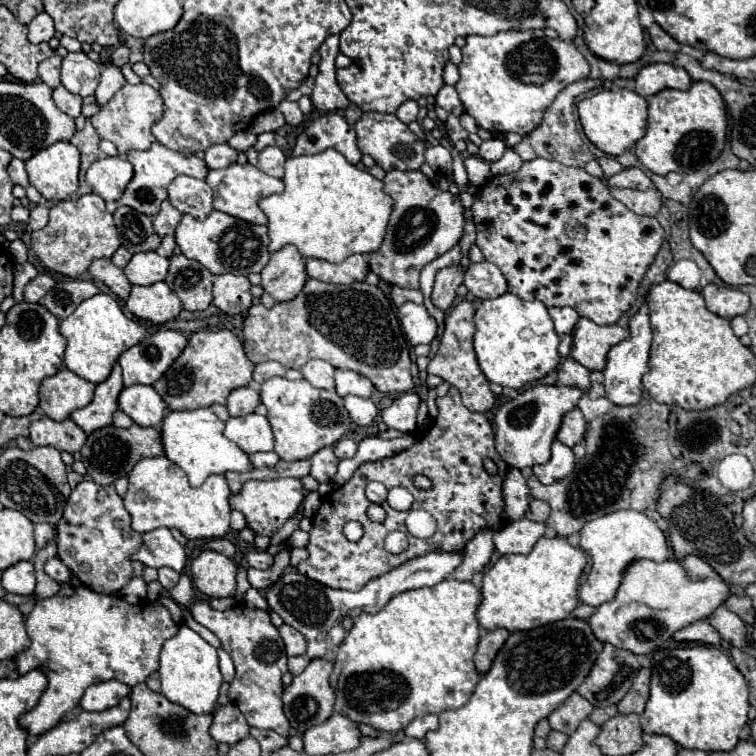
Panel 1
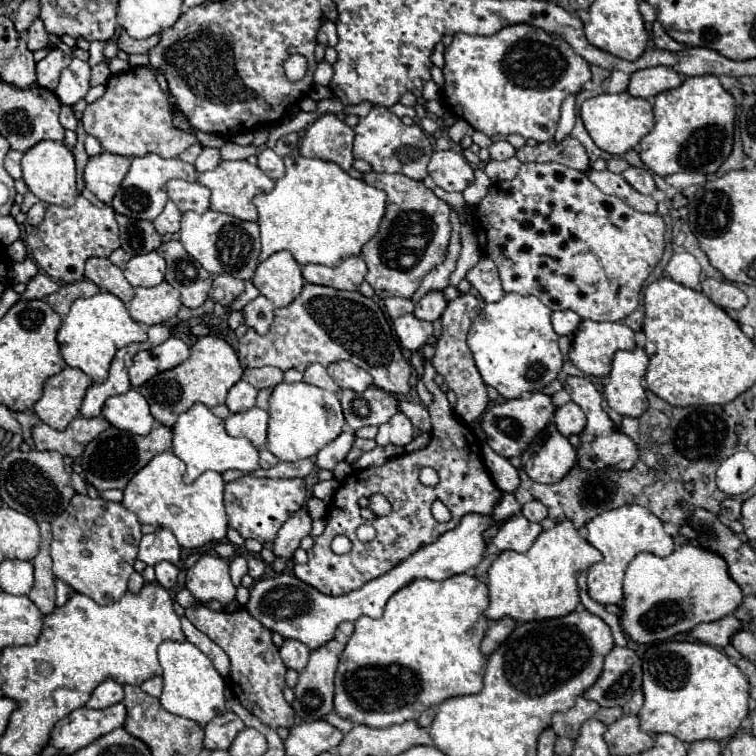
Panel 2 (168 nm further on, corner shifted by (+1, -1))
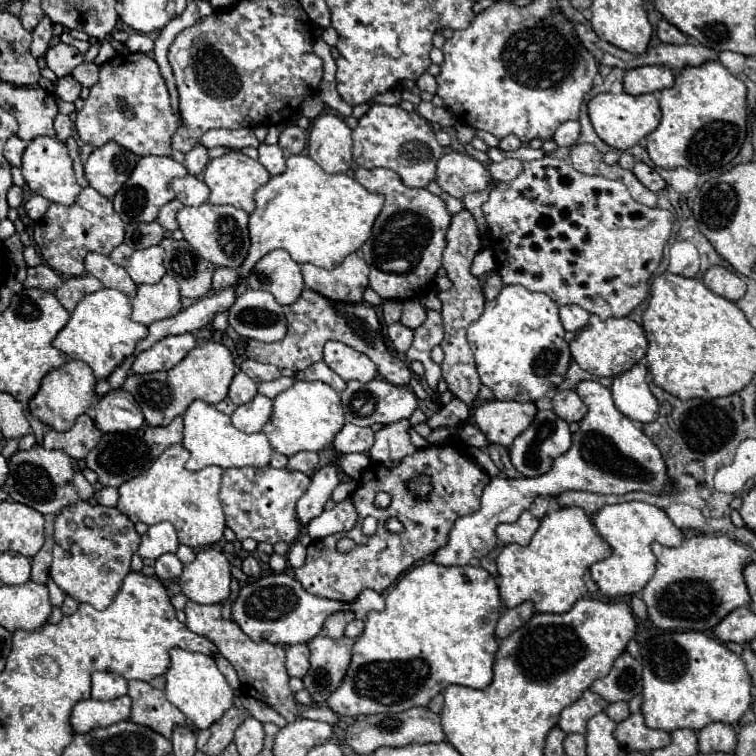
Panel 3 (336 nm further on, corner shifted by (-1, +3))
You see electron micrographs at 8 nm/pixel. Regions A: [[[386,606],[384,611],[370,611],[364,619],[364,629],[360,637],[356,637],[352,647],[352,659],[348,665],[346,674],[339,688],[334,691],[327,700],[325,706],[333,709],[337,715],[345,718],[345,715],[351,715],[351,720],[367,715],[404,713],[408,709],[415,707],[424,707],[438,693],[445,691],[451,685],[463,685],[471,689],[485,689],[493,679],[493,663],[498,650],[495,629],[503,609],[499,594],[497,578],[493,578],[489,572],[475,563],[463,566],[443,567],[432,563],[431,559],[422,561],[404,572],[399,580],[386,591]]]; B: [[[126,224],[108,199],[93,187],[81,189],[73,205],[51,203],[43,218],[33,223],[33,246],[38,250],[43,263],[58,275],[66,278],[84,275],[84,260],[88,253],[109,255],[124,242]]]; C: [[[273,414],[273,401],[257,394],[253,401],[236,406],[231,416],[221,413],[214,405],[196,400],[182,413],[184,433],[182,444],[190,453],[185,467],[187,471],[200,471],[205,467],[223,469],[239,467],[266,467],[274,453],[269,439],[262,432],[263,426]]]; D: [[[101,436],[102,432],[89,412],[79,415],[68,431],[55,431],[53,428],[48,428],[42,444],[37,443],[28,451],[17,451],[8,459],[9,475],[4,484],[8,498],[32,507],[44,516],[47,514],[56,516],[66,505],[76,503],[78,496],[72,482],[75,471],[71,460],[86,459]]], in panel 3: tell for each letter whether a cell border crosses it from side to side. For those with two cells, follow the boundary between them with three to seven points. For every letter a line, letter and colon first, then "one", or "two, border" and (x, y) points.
A: one
B: one
C: two, border (230, 416), (231, 423), (243, 432), (261, 432)
D: two, border (41, 446), (49, 449), (61, 448), (72, 458)

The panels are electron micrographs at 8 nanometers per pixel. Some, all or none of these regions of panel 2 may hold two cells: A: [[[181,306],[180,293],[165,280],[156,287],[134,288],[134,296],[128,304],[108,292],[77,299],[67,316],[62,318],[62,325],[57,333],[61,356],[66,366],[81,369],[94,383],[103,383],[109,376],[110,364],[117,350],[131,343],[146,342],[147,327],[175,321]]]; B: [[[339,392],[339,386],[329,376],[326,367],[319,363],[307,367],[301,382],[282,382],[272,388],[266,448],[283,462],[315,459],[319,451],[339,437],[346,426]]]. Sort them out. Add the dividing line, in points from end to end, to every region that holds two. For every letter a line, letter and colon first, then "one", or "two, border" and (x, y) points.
A: two, border (126, 304), (125, 307), (129, 315), (146, 327)
B: two, border (303, 382), (321, 388), (338, 393)

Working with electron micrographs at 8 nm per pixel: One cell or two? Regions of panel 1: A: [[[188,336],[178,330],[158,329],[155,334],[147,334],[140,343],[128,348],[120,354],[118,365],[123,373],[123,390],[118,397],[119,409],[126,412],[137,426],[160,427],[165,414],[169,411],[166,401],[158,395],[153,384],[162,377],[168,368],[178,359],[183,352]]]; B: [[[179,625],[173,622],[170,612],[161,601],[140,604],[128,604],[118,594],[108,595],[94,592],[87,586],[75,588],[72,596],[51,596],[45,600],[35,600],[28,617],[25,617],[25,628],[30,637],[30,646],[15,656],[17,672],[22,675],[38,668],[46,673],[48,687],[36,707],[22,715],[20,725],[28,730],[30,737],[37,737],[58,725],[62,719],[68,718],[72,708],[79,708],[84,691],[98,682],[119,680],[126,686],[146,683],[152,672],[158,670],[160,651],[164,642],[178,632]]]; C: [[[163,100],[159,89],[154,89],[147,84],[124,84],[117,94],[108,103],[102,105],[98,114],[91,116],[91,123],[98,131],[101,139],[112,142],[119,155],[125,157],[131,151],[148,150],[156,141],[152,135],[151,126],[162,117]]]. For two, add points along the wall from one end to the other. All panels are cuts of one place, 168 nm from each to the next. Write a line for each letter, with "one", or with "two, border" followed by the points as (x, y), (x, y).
A: two, border (152, 385), (134, 383), (124, 387)
B: one
C: one

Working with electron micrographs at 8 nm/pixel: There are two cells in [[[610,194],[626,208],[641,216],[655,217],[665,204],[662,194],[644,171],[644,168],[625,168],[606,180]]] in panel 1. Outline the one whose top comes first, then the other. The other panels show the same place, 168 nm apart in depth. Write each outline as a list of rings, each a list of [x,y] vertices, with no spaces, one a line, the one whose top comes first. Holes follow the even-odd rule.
[[[625,168],[622,172],[610,176],[607,185],[613,188],[624,188],[645,191],[653,187],[653,182],[644,171],[644,168]]]
[[[613,187],[609,189],[611,196],[641,216],[655,217],[660,212],[661,206],[665,204],[662,194],[656,187],[650,187],[645,191]]]

